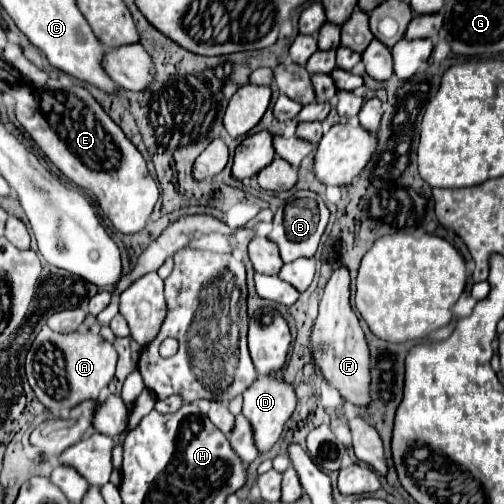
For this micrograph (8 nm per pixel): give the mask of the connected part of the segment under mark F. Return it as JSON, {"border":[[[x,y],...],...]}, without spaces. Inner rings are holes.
{"border":[[[345,267],[333,271],[329,283],[323,289],[319,315],[311,333],[313,357],[325,377],[333,383],[333,387],[353,405],[369,403],[369,349],[365,343],[365,335],[361,331],[359,319],[349,303],[349,273]],[[317,349],[317,353],[315,353]]]}

